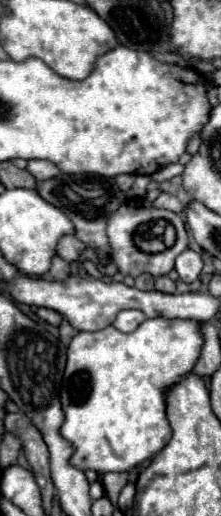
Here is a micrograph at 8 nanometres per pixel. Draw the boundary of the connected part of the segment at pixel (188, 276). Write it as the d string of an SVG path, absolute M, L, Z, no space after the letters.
M186 249L176 259L176 271L178 271L178 275L180 275L180 279L184 283L196 281L200 277L200 271L202 271L200 255L196 251L192 251L192 249Z

